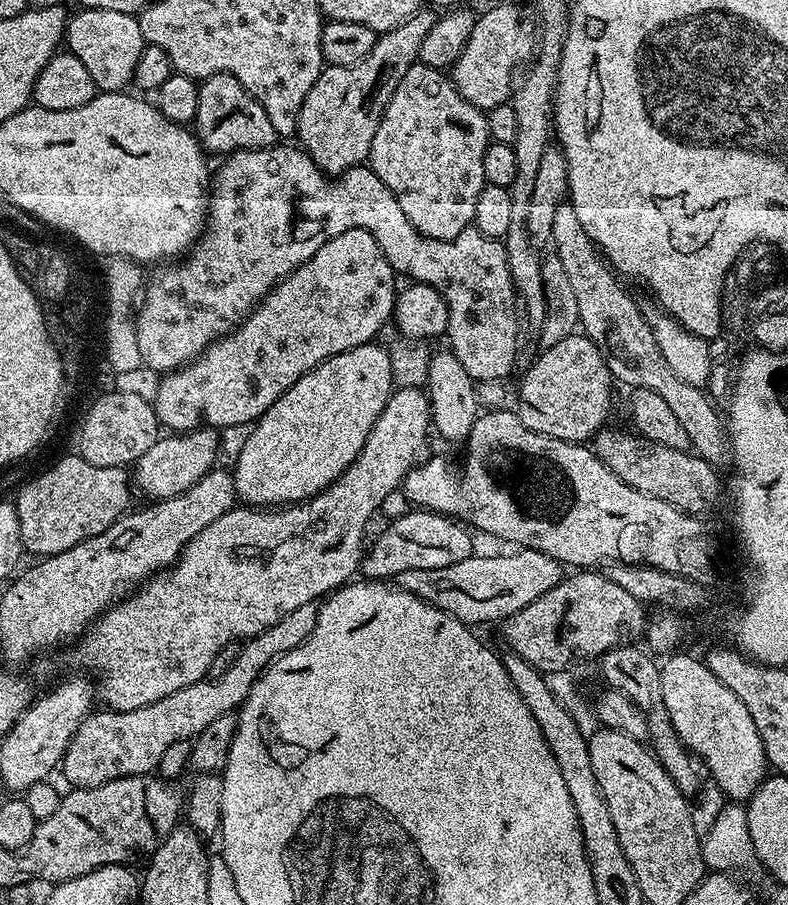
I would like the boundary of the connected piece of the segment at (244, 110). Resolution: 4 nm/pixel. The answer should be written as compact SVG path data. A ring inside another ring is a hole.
M219 72L210 74L198 84L198 110L194 121L194 135L205 153L220 152L231 154L246 150L262 150L272 148L278 142L274 126L270 118L266 118L266 110L258 106L258 102L234 78L234 74Z

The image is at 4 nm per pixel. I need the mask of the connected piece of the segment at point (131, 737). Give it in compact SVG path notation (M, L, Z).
M316 604L298 606L298 610L290 610L290 614L274 622L274 626L256 636L249 636L240 645L239 658L221 677L205 678L190 686L182 686L182 690L174 690L174 694L158 698L158 702L150 702L150 706L142 706L138 710L89 712L74 734L62 761L62 773L69 780L69 785L93 788L102 786L102 782L114 782L114 778L155 773L162 762L162 754L166 754L172 743L192 740L206 730L210 722L222 718L222 714L236 712L261 674L278 657L309 640L316 625L317 611Z

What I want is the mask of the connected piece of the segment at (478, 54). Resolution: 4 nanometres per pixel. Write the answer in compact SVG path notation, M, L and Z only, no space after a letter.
M496 4L481 16L477 15L472 22L470 38L466 38L466 46L450 69L450 79L458 94L462 94L470 106L485 114L494 106L511 101L518 73L537 47L537 25L533 17L525 12L516 4Z

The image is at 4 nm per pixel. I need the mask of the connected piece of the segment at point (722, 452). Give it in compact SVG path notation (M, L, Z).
M570 202L560 204L558 214L554 214L551 247L556 248L556 256L560 259L560 268L564 271L565 278L568 279L568 288L572 291L572 300L576 303L576 312L580 315L582 326L580 328L585 336L588 336L597 344L597 348L605 356L613 381L617 385L628 384L629 389L650 389L661 395L669 403L670 410L676 415L678 422L685 427L691 449L717 470L724 470L727 465L729 467L733 463L734 457L731 452L731 445L728 443L723 417L721 413L719 416L714 408L713 399L704 388L682 382L682 378L678 378L674 374L674 370L670 370L670 366L666 366L666 358L662 358L662 350L658 350L658 342L654 342L654 330L648 325L645 309L640 309L636 305L635 298L619 284L621 281L618 279L617 273L604 259L600 249L593 244L590 234L582 226L582 222L578 222L578 214L574 214L574 206Z

